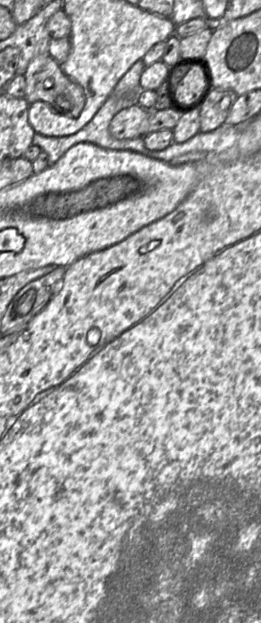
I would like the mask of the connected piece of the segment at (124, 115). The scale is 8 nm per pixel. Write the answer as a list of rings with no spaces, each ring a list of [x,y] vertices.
[[[132,105],[119,111],[111,120],[109,131],[116,139],[134,139],[145,136],[149,111]]]

